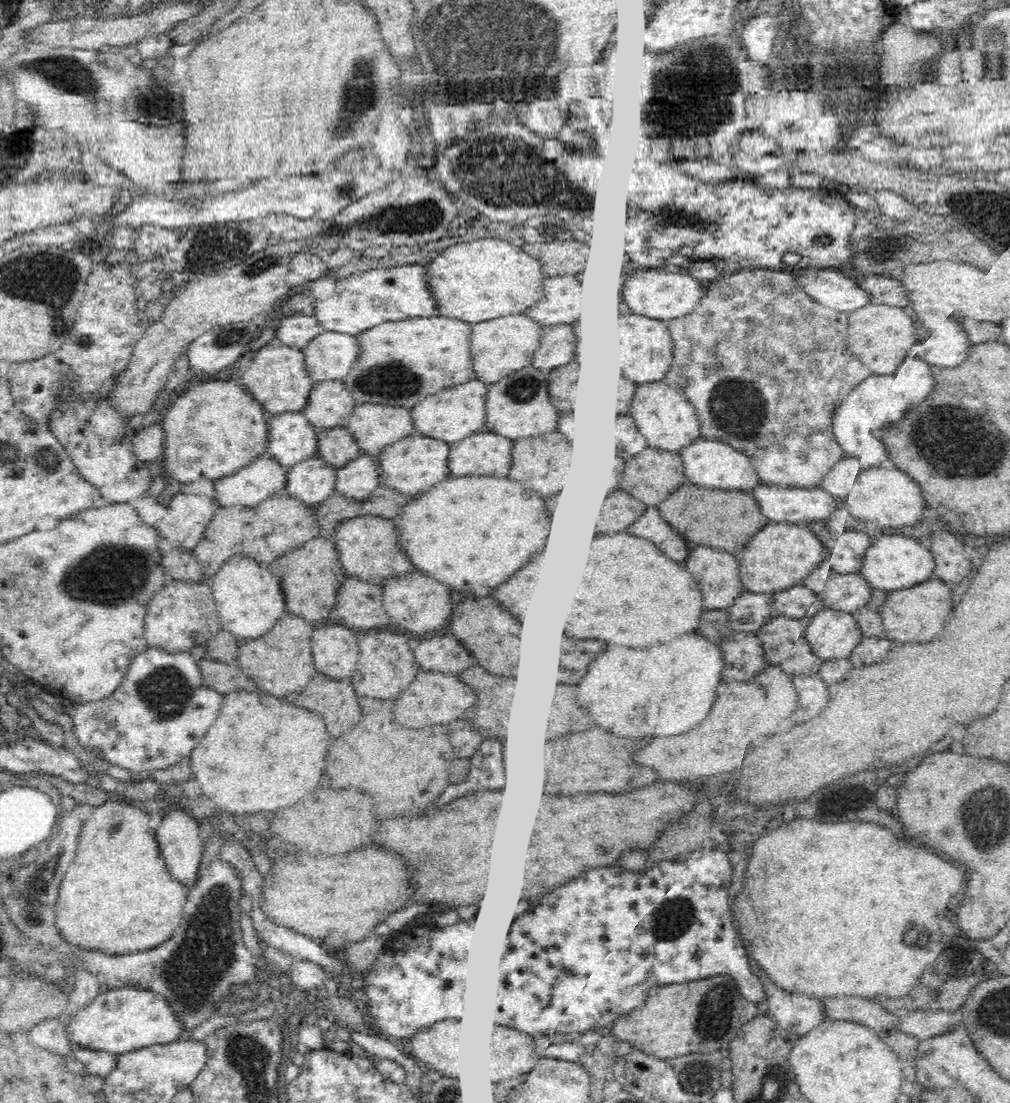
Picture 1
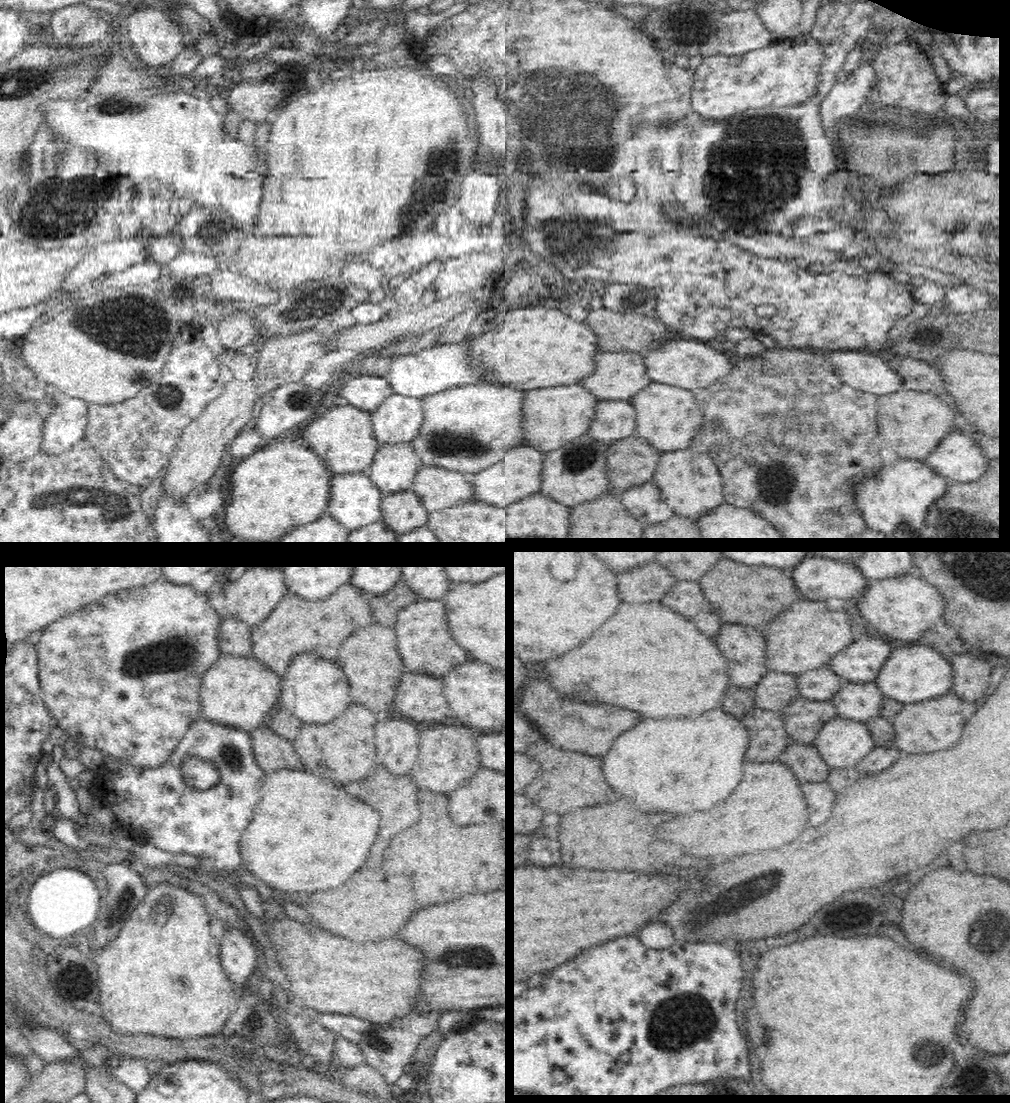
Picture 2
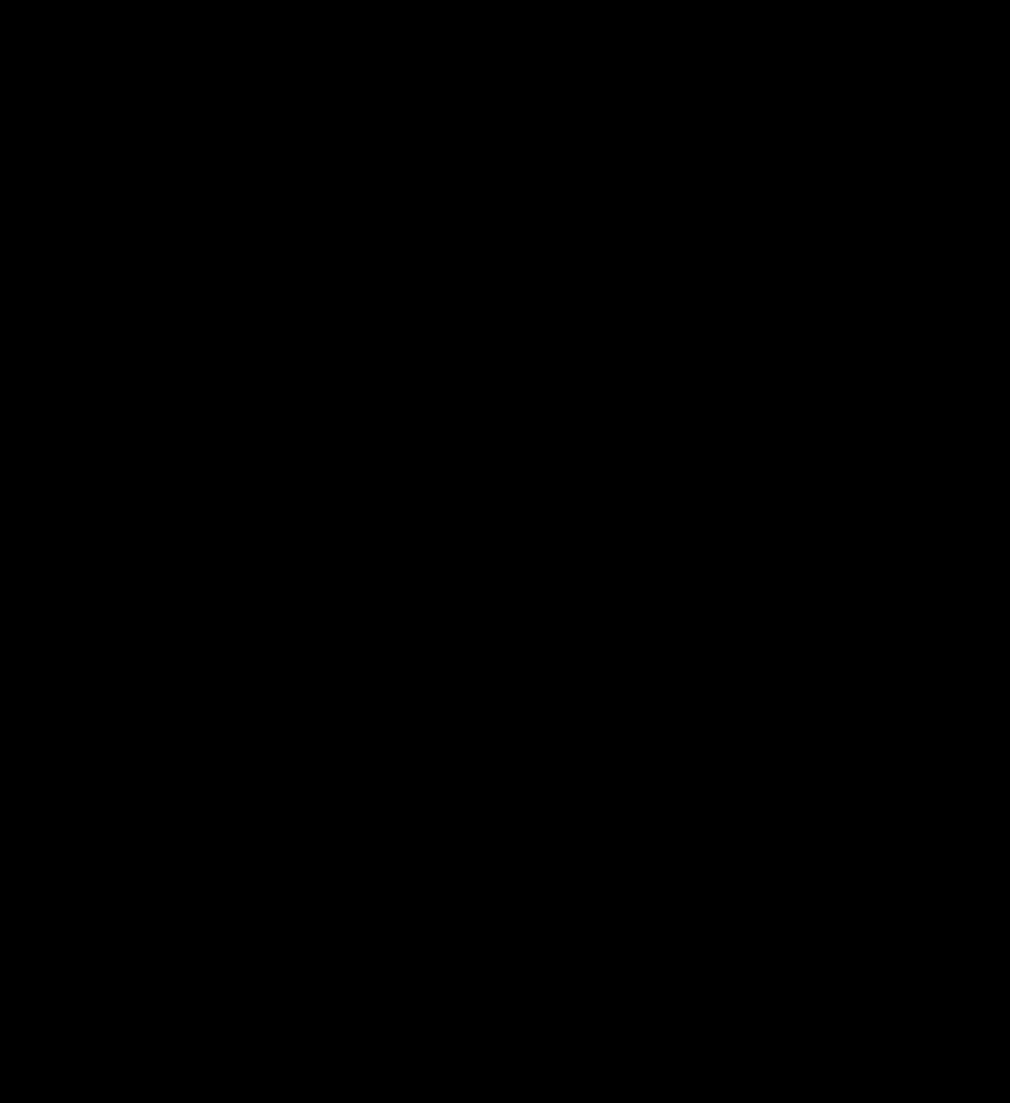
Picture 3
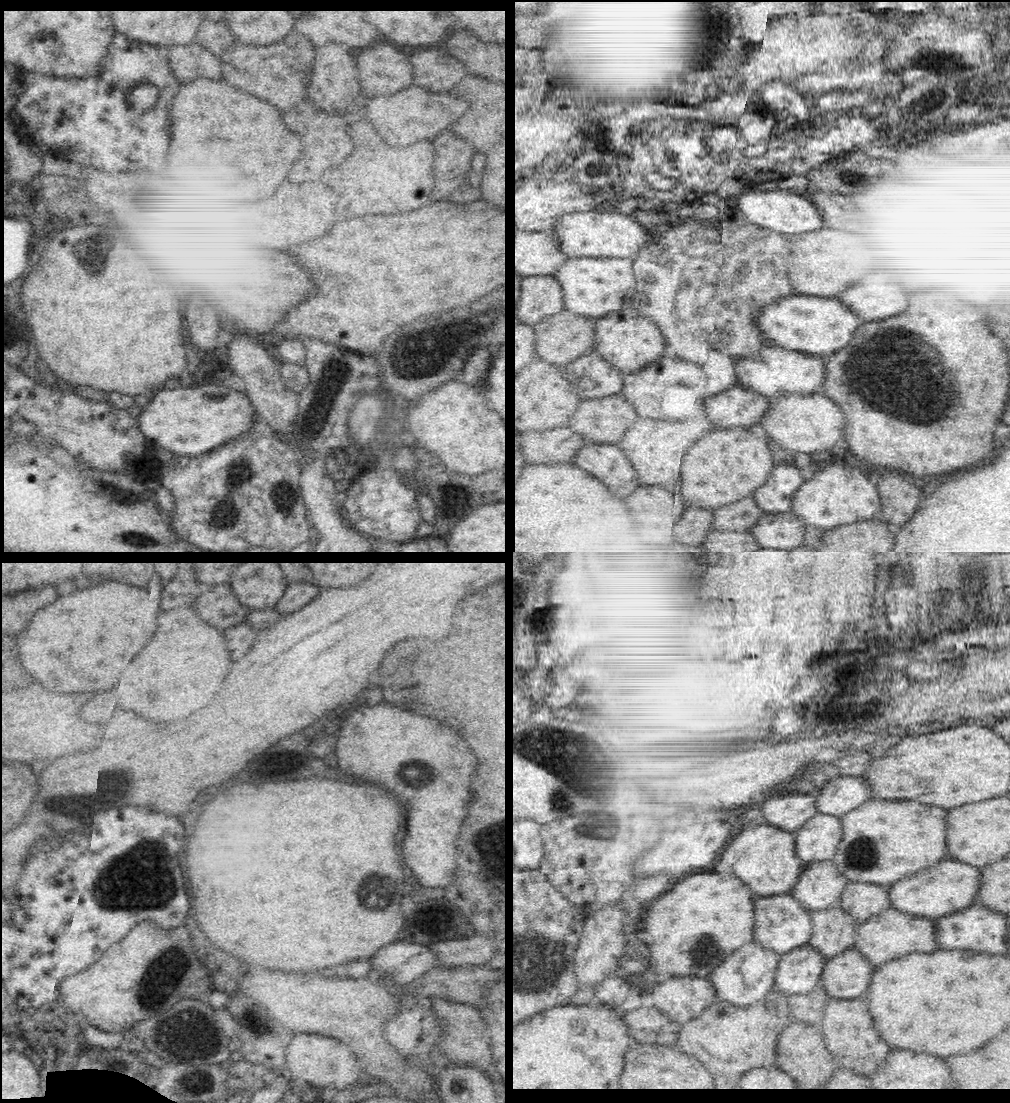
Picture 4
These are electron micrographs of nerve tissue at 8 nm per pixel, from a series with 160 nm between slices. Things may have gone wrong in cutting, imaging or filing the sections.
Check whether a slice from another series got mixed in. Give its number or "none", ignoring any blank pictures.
none

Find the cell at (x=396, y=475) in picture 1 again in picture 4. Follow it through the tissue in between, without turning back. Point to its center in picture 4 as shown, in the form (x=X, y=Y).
(x=889, y=934)

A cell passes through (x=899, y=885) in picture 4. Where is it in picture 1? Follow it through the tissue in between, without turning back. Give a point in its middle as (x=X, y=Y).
(x=449, y=416)

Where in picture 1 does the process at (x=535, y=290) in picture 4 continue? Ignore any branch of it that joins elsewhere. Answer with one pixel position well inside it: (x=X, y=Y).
(x=556, y=346)

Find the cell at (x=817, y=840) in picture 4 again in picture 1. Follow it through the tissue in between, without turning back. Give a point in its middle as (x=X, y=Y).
(x=329, y=357)

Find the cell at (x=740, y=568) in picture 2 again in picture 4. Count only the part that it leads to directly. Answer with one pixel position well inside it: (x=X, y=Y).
(x=659, y=450)

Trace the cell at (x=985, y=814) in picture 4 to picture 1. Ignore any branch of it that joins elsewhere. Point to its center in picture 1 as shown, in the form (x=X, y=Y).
(x=500, y=346)

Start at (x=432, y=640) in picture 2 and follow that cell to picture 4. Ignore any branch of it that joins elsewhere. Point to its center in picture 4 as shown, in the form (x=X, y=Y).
(x=847, y=1030)

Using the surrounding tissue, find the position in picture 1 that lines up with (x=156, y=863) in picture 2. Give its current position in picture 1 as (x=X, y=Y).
(x=100, y=790)

